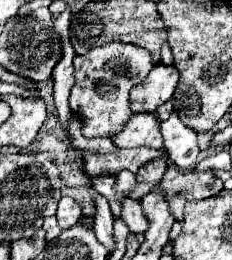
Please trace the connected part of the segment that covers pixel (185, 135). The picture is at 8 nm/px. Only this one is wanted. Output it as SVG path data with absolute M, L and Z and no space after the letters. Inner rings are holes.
M176 114L162 122L162 138L168 158L178 168L192 168L196 164L196 158L200 154L196 132L186 128Z

